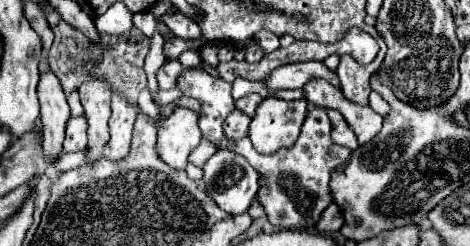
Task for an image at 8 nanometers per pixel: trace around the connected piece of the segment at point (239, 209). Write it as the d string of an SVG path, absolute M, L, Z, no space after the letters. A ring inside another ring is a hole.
M223 149L223 151L217 151L203 167L205 175L203 175L203 181L205 181L205 191L209 193L209 197L223 209L227 211L229 215L239 215L239 213L245 213L249 209L249 205L253 203L257 191L259 191L259 185L257 185L257 171L249 165L249 161L235 153L235 151L229 151L229 149Z

